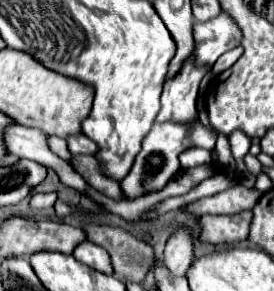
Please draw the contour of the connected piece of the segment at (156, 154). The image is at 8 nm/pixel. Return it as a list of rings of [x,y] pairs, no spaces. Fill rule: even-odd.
[[[196,118],[196,124],[192,124],[192,128],[180,128],[180,124],[154,124],[152,130],[148,132],[148,136],[142,142],[142,150],[138,152],[132,170],[128,172],[128,176],[122,180],[122,190],[126,196],[138,198],[144,192],[158,192],[166,186],[166,182],[178,172],[180,164],[178,164],[178,154],[188,150],[188,144],[192,144],[194,148],[206,148],[212,150],[216,144],[216,132],[206,128],[200,118]]]

